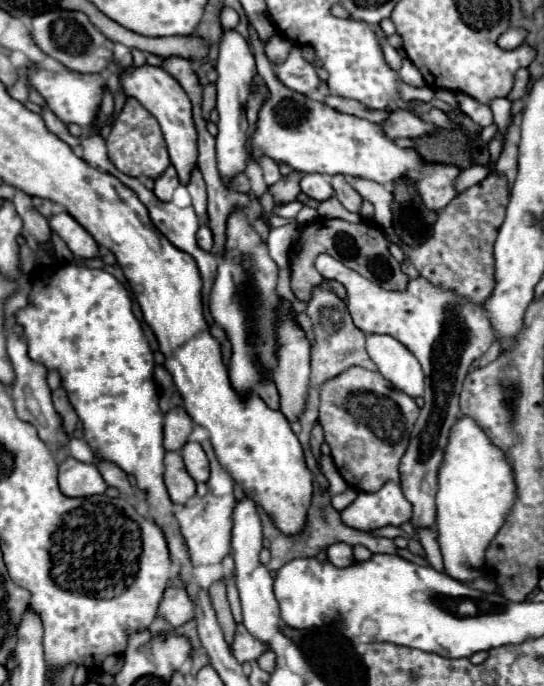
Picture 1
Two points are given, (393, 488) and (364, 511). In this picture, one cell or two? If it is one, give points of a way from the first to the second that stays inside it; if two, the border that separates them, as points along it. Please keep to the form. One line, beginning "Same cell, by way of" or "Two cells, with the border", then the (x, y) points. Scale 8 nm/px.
Same cell, by way of (387, 516)

